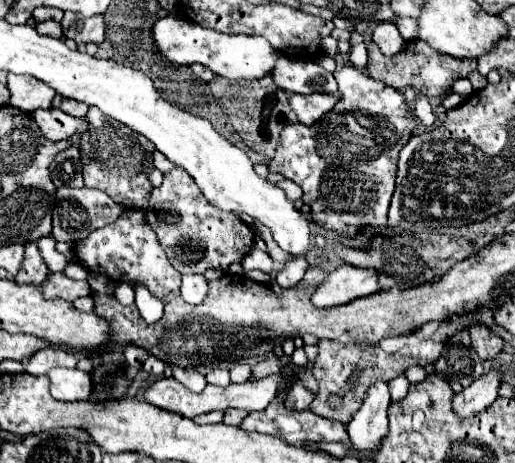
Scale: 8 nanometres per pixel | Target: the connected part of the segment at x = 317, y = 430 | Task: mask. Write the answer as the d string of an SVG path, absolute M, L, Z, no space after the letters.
M280 391L276 401L272 401L264 411L250 411L244 421L240 423L242 431L256 431L256 433L268 433L274 437L284 439L290 445L302 445L302 443L324 443L324 441L342 441L350 443L346 427L342 423L336 423L334 419L324 419L312 411L292 411L284 407L288 391Z

